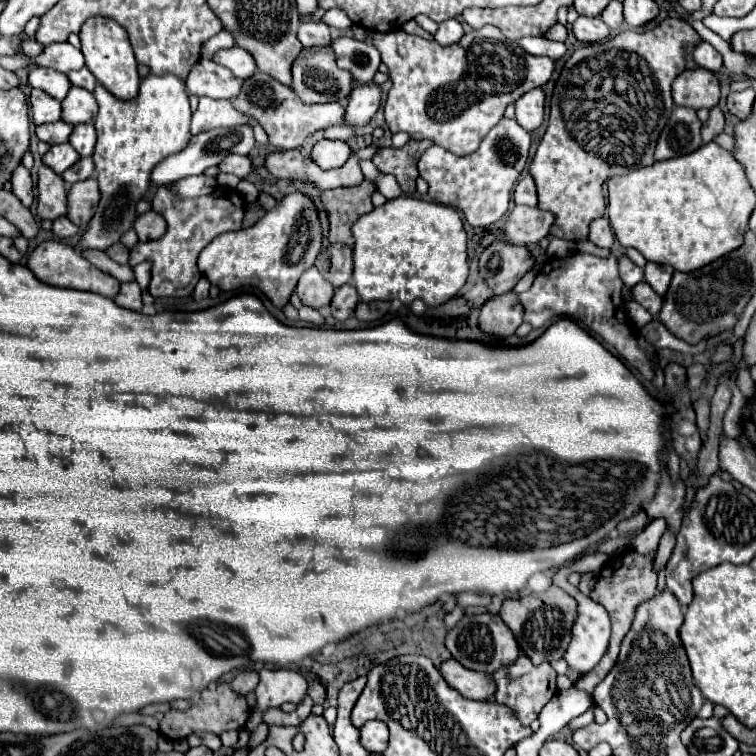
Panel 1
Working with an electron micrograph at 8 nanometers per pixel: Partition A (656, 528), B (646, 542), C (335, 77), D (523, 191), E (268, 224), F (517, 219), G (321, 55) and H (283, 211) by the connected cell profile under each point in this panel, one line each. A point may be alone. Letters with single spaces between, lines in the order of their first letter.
A B
C G
D
E H
F

